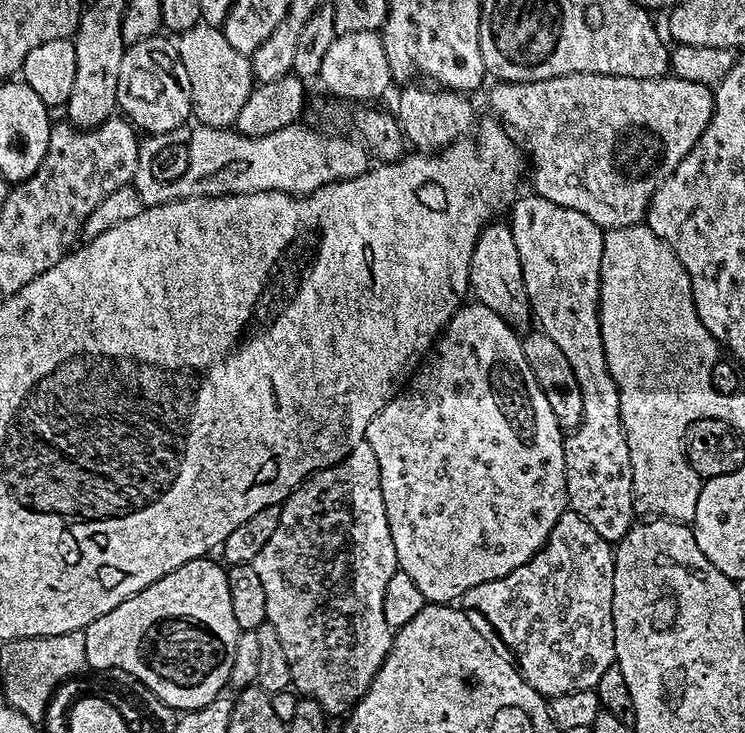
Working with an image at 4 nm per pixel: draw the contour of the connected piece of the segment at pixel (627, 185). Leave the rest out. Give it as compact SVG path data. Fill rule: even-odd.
M575 72L565 76L555 76L549 80L535 80L534 82L496 82L489 94L488 100L492 103L501 121L521 141L528 143L527 151L530 153L530 176L532 172L532 184L535 195L546 198L550 202L558 202L558 206L566 206L570 210L578 210L586 214L600 228L611 230L613 228L629 228L635 224L641 223L647 217L648 207L652 205L656 191L678 170L678 164L686 154L700 141L702 134L708 129L708 123L712 120L712 113L716 110L716 98L713 89L707 84L698 82L686 82L678 80L675 76L669 74L662 76L658 80L650 78L626 78L625 76L607 76L606 74L594 74L593 72Z

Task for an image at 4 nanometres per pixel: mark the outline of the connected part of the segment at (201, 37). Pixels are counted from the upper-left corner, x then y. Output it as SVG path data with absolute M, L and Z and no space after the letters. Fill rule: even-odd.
M195 24L193 28L183 29L179 36L180 56L188 68L192 83L195 119L211 128L232 128L254 87L251 59L236 50L219 27L210 24Z

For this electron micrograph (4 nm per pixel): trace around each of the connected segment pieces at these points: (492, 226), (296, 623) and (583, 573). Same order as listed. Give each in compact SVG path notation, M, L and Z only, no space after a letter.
M489 223L481 231L480 241L474 248L468 271L470 292L505 321L524 320L528 316L528 300L530 304L530 281L524 277L522 254L518 252L518 242L514 242L511 227L507 223L496 223Z
M367 442L354 446L354 450L346 458L342 458L337 464L332 464L328 468L321 468L319 472L313 472L303 484L290 493L284 501L280 512L278 530L274 530L274 535L270 537L270 542L262 546L262 554L254 561L254 567L262 584L266 590L269 625L276 627L276 636L285 652L291 657L292 679L297 693L305 697L319 701L324 707L324 711L329 717L343 717L351 713L357 702L366 694L368 687L372 685L372 680L378 674L378 670L383 666L384 660L388 657L388 651L392 649L392 637L394 629L388 624L384 613L384 599L386 598L386 586L390 582L392 575L398 571L396 562L396 551L394 550L394 538L390 534L390 522L386 514L388 503L382 498L382 474L378 466L378 454Z
M566 510L544 547L536 551L530 562L518 566L518 570L510 570L510 574L502 578L466 590L462 604L465 609L484 615L485 622L500 635L499 643L515 657L520 672L541 696L555 698L578 690L596 690L600 687L602 674L616 664L615 569L616 553L610 541L602 538L586 518Z

